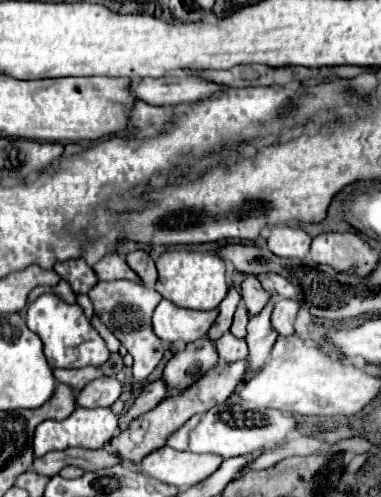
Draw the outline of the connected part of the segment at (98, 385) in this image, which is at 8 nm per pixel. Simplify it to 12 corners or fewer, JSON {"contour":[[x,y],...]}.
{"contour":[[98,377],[76,393],[78,407],[110,407],[122,393],[116,377]]}

